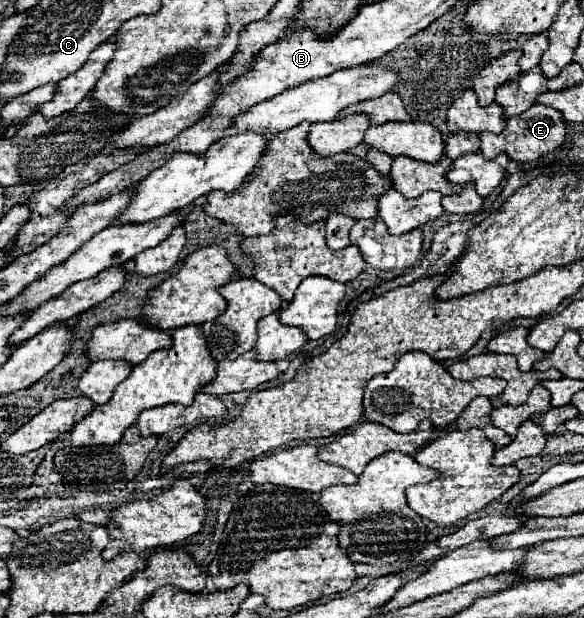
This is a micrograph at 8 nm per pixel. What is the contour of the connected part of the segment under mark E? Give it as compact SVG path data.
M535 103L525 113L507 119L503 133L499 133L499 135L481 133L479 139L481 139L479 153L485 159L495 159L499 153L507 153L513 161L535 161L535 159L547 155L549 151L561 147L561 143L565 141L565 123L563 123L563 117L559 111Z

